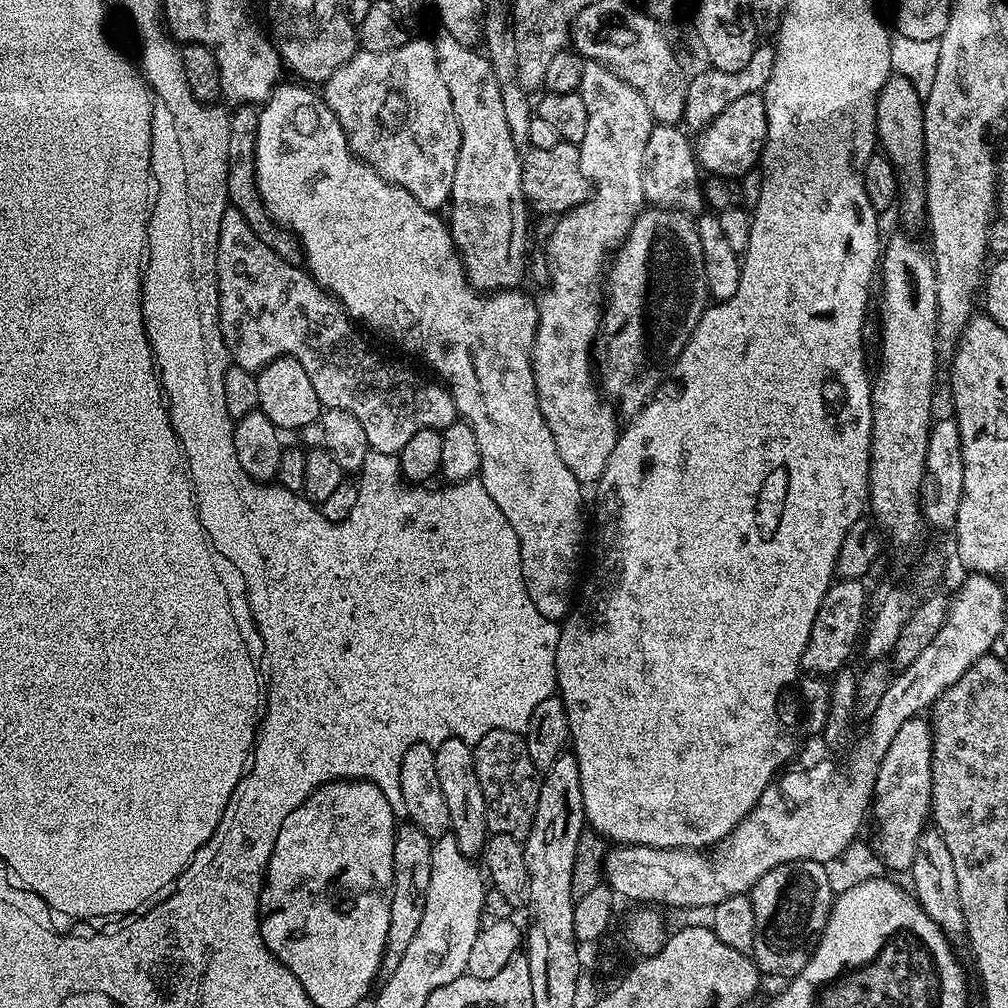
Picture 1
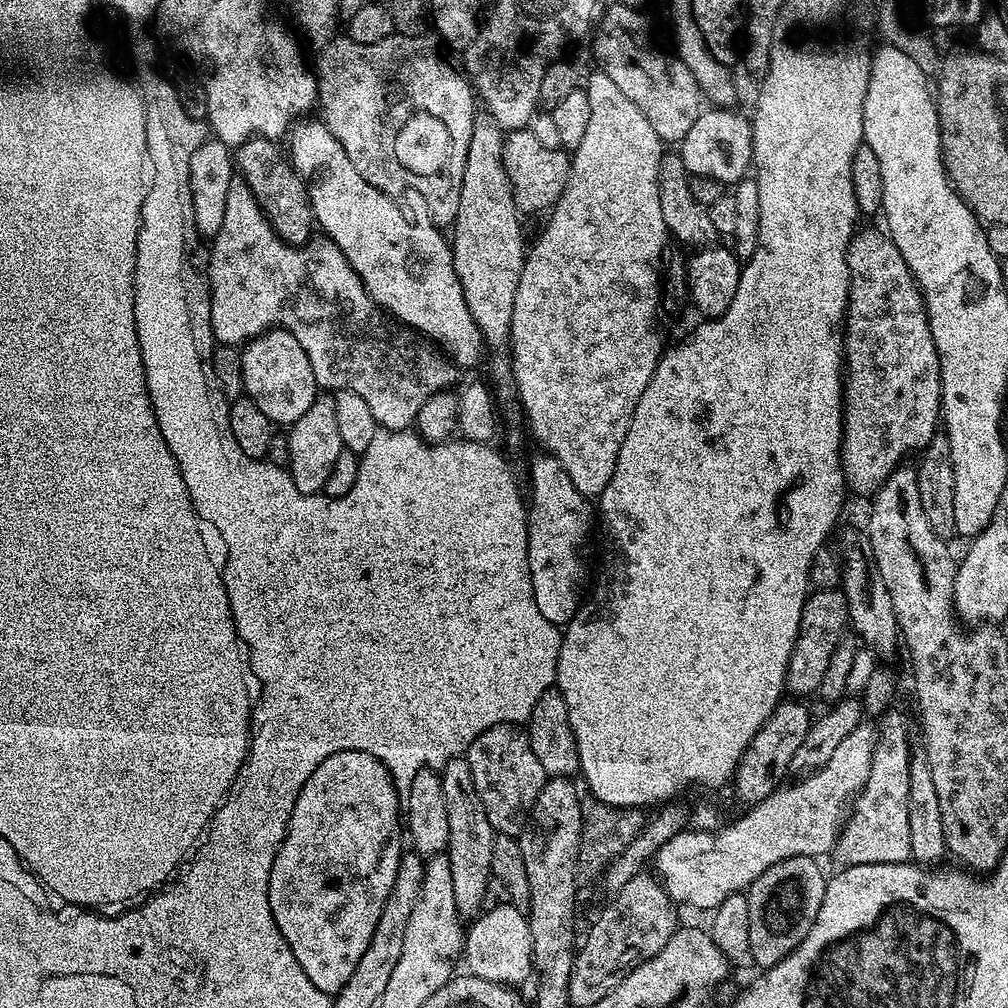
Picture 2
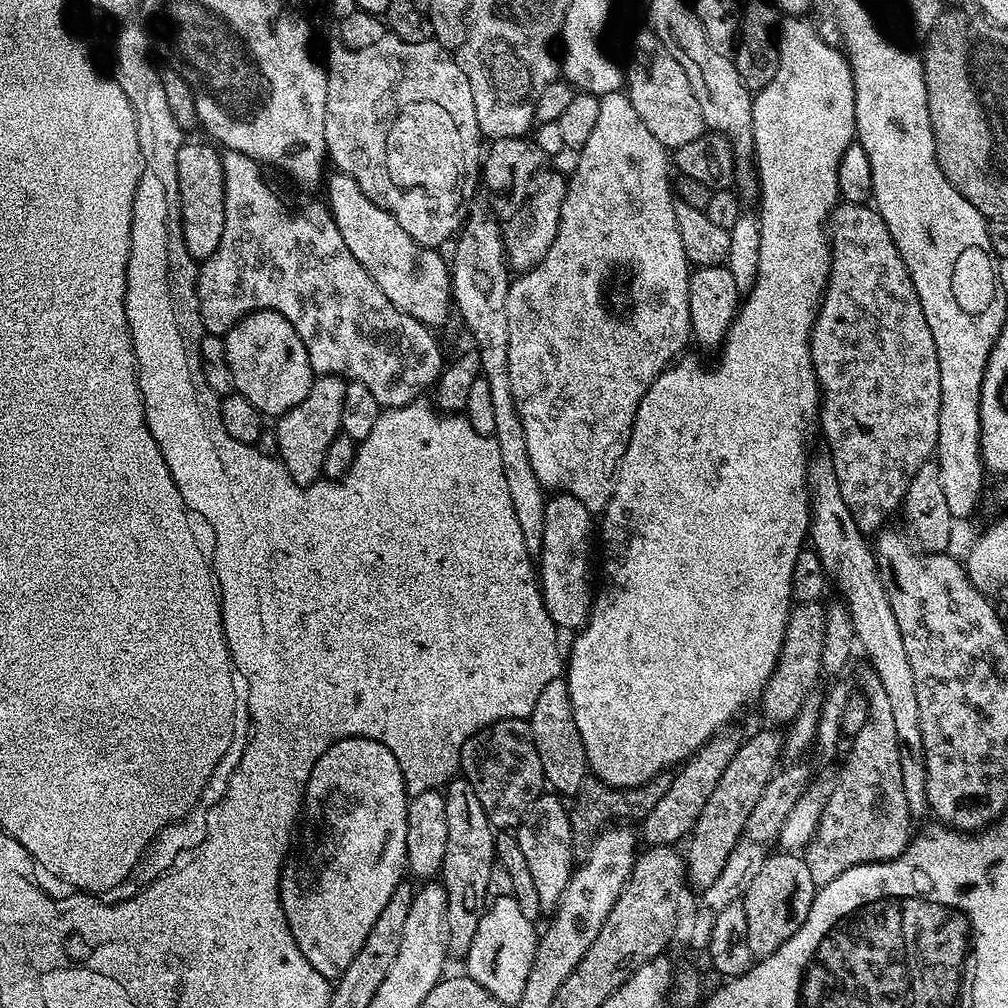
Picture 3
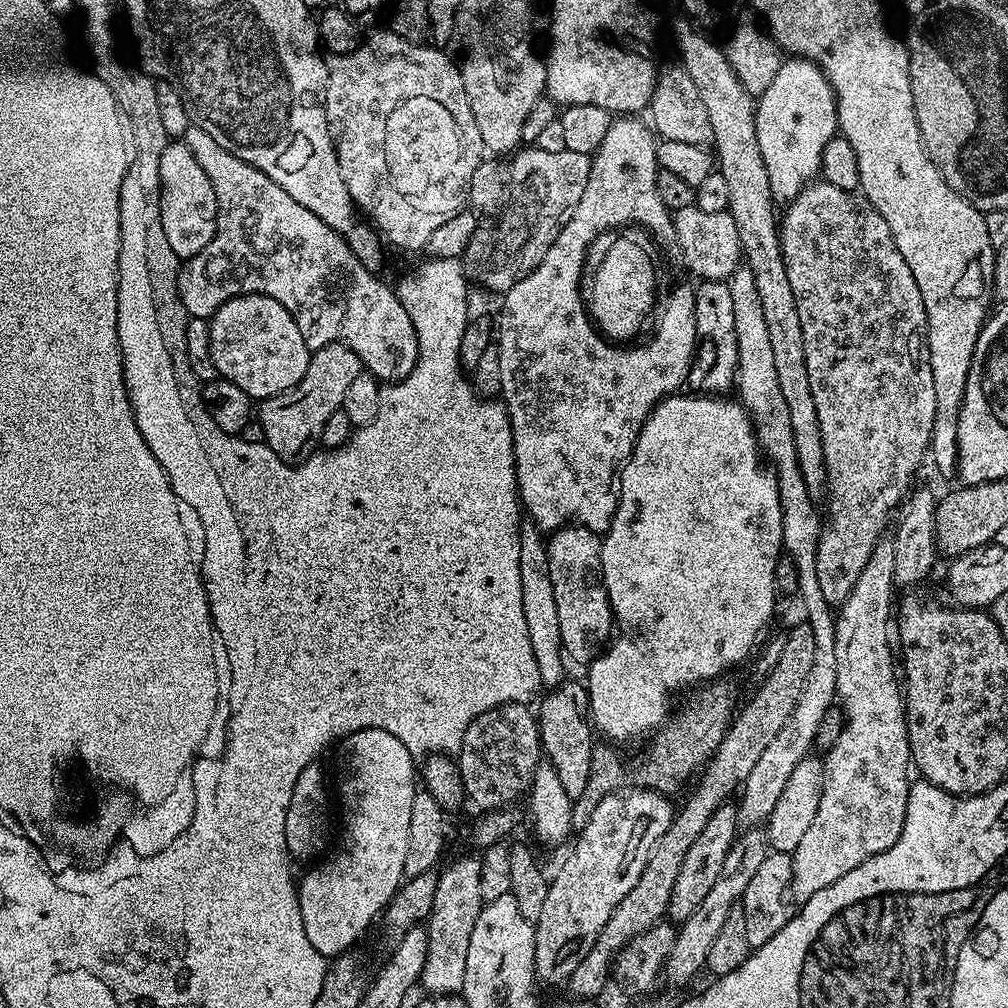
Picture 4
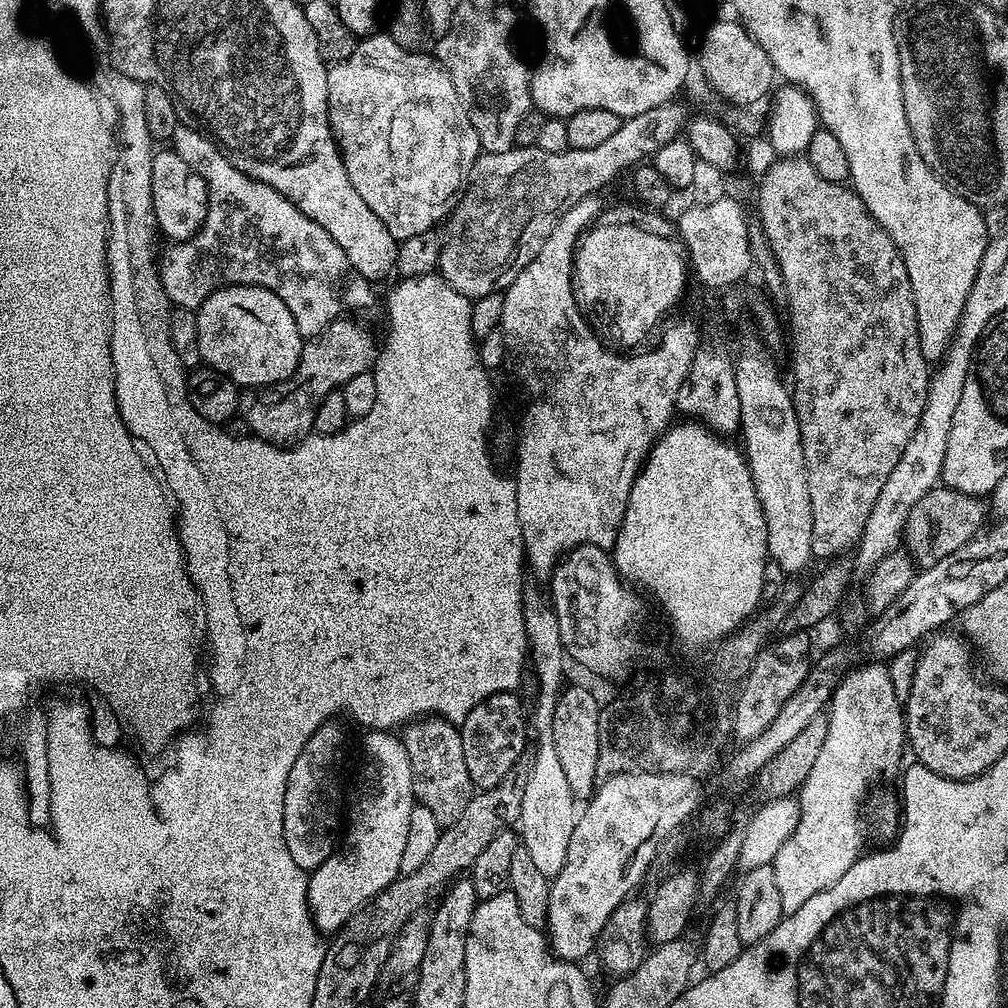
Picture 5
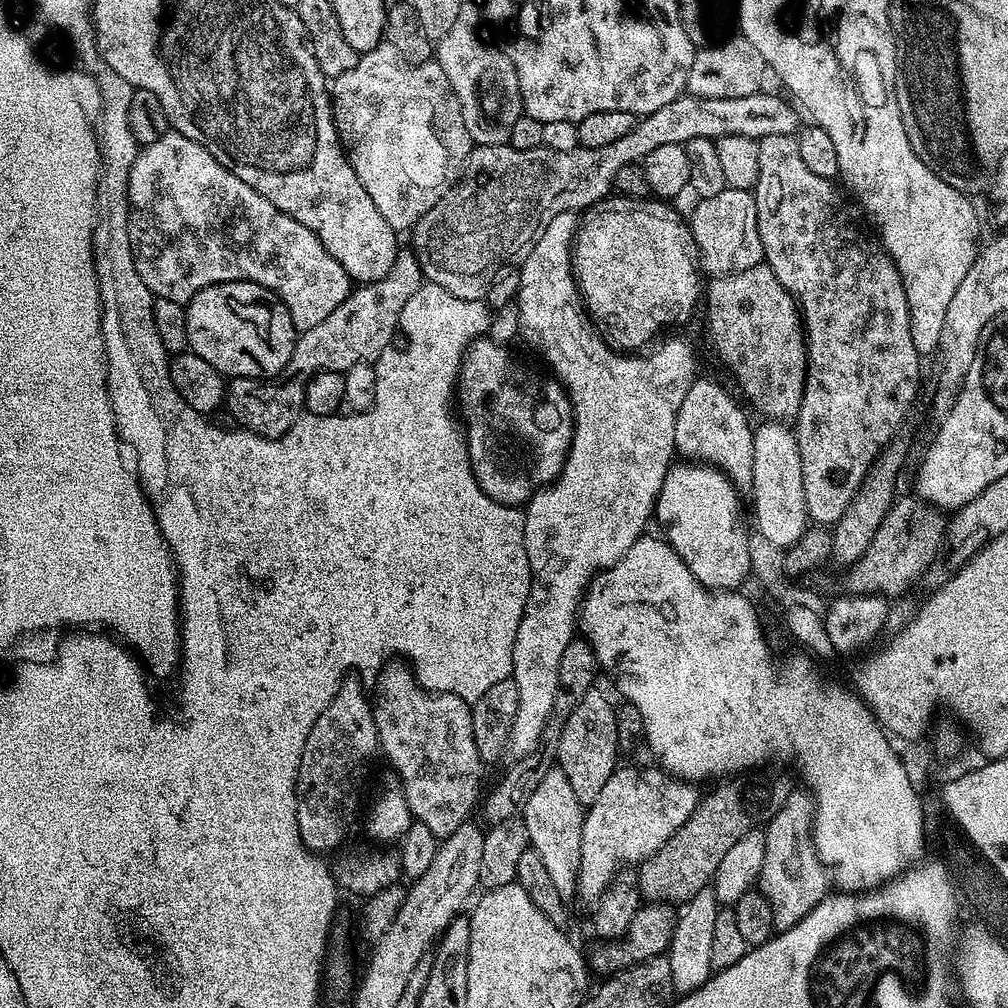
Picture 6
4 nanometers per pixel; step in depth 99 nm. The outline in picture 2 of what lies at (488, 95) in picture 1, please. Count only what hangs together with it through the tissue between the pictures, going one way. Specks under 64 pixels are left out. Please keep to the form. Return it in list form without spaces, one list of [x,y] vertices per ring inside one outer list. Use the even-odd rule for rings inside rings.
[[[477,122],[472,131],[470,150],[466,160],[466,170],[462,178],[462,194],[458,214],[454,221],[456,237],[451,237],[450,247],[454,270],[458,274],[458,282],[462,286],[462,294],[466,298],[466,306],[478,326],[484,339],[484,347],[492,356],[492,376],[500,387],[498,396],[501,401],[513,399],[514,381],[512,379],[512,315],[514,314],[514,294],[518,294],[518,278],[524,269],[526,244],[524,248],[524,232],[520,229],[521,213],[516,211],[514,194],[510,190],[510,178],[504,169],[504,137],[505,133],[491,122]]]

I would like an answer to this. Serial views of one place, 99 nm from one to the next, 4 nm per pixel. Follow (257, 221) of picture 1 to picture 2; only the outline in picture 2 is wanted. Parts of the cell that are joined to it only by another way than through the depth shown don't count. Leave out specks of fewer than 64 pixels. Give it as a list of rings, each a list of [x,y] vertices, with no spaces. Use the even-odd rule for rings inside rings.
[[[256,136],[237,145],[234,150],[234,165],[237,173],[255,194],[261,208],[267,214],[272,228],[280,238],[293,247],[308,243],[314,234],[314,217],[307,183],[295,172],[291,163],[284,160],[276,148],[277,143],[263,136]]]

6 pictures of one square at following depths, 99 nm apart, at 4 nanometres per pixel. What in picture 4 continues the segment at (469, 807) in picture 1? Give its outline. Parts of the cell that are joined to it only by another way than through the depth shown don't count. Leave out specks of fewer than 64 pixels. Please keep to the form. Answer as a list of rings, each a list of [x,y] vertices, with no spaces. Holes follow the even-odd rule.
[[[474,855],[460,856],[445,872],[439,873],[440,881],[434,890],[434,906],[426,921],[428,946],[426,966],[422,968],[419,983],[424,984],[425,993],[432,996],[454,996],[464,991],[466,978],[466,954],[470,951],[470,933],[474,922],[484,909],[482,898],[482,874],[480,861]]]

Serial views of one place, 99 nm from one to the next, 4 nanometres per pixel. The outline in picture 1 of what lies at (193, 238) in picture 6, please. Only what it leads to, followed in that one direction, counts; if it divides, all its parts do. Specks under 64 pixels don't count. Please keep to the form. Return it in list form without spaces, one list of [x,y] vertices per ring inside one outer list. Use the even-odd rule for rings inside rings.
[[[229,206],[222,214],[218,246],[216,247],[216,277],[218,278],[218,306],[220,329],[226,350],[235,367],[257,373],[280,356],[293,356],[310,377],[310,386],[318,394],[324,408],[346,410],[362,422],[366,442],[373,452],[396,456],[418,434],[418,430],[443,430],[458,419],[452,393],[435,379],[423,380],[412,368],[387,360],[364,341],[365,333],[356,332],[348,311],[331,292],[324,291],[311,272],[292,267],[254,234],[238,209]]]

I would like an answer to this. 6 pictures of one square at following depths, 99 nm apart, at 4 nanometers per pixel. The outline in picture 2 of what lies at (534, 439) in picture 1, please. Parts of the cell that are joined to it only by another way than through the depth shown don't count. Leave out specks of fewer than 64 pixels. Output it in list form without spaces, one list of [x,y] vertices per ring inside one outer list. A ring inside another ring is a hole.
[[[304,118],[299,121],[291,129],[290,141],[292,140],[292,156],[290,155],[290,163],[292,168],[300,177],[307,181],[308,194],[312,204],[312,215],[315,223],[318,225],[325,237],[330,238],[342,250],[345,258],[351,262],[352,269],[360,275],[360,280],[366,286],[366,290],[372,297],[375,298],[376,303],[384,309],[388,315],[399,320],[400,323],[408,325],[409,328],[419,332],[421,336],[432,341],[433,344],[439,346],[445,353],[450,354],[450,359],[457,369],[464,370],[464,368],[472,368],[480,360],[480,352],[485,351],[484,339],[478,330],[478,326],[474,322],[474,318],[470,314],[470,310],[466,306],[466,298],[462,294],[462,286],[458,282],[458,274],[454,270],[454,262],[452,261],[452,250],[449,241],[444,240],[444,236],[439,227],[433,226],[431,223],[424,222],[424,225],[411,224],[410,221],[404,217],[404,212],[399,208],[397,201],[391,196],[387,196],[384,192],[379,192],[374,186],[370,186],[370,182],[366,182],[366,178],[362,178],[362,174],[358,174],[358,170],[354,170],[354,162],[350,162],[350,158],[346,154],[346,150],[342,150],[342,146],[334,138],[334,134],[330,134],[330,130],[324,125],[323,119],[315,118],[316,120],[308,120],[312,118]],[[540,454],[540,457],[532,464],[532,500],[530,496],[530,507],[528,508],[528,557],[530,558],[530,574],[532,575],[532,585],[534,586],[534,602],[538,602],[538,610],[546,622],[557,626],[566,626],[576,616],[582,603],[580,591],[584,588],[584,551],[588,548],[588,531],[592,528],[592,512],[588,509],[589,501],[577,490],[574,482],[566,474],[566,470],[552,456]]]

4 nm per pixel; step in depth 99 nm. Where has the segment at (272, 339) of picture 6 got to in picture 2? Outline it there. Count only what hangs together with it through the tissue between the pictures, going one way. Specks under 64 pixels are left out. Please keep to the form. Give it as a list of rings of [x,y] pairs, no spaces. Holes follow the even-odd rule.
[[[269,328],[261,336],[256,336],[243,345],[240,352],[240,365],[242,366],[242,382],[244,383],[244,396],[270,418],[273,425],[291,426],[298,422],[298,418],[310,410],[311,404],[316,400],[318,389],[314,370],[310,366],[310,358],[306,358],[306,350],[302,350],[294,334],[290,334],[285,328]]]

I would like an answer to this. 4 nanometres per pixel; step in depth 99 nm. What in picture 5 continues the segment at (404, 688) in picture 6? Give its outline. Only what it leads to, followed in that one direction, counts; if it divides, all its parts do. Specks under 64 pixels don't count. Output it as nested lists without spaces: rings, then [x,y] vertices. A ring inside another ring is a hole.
[[[421,718],[403,729],[402,739],[410,754],[416,802],[434,813],[440,825],[452,824],[474,795],[470,770],[466,770],[466,754],[462,754],[459,727],[450,720]]]

